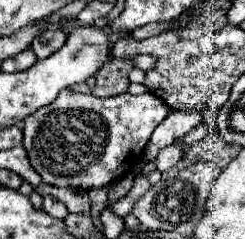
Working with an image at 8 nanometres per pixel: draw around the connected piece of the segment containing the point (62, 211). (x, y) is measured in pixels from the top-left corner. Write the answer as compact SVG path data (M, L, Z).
M45 195L43 197L43 209L49 213L49 215L53 215L53 217L57 217L57 219L65 219L67 217L67 207L61 203L61 201L57 201L55 197L51 197L51 195Z

